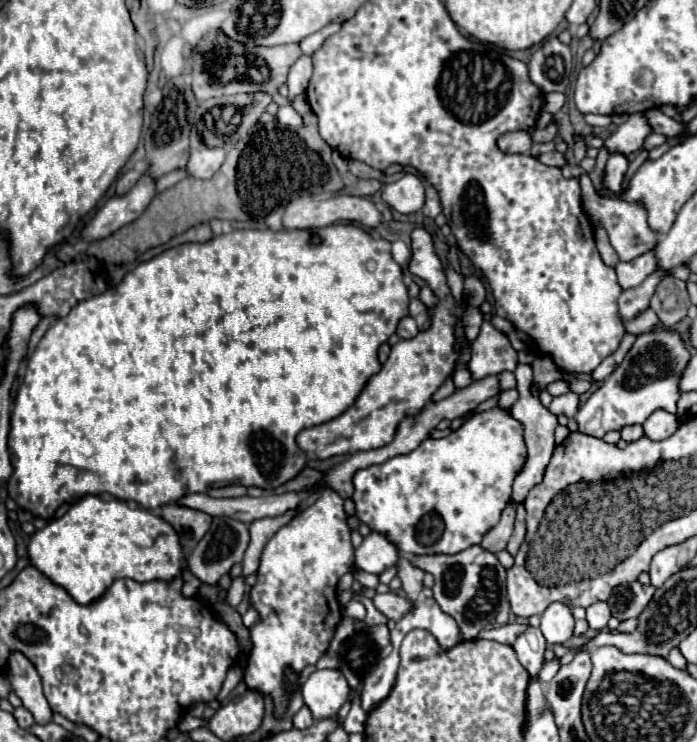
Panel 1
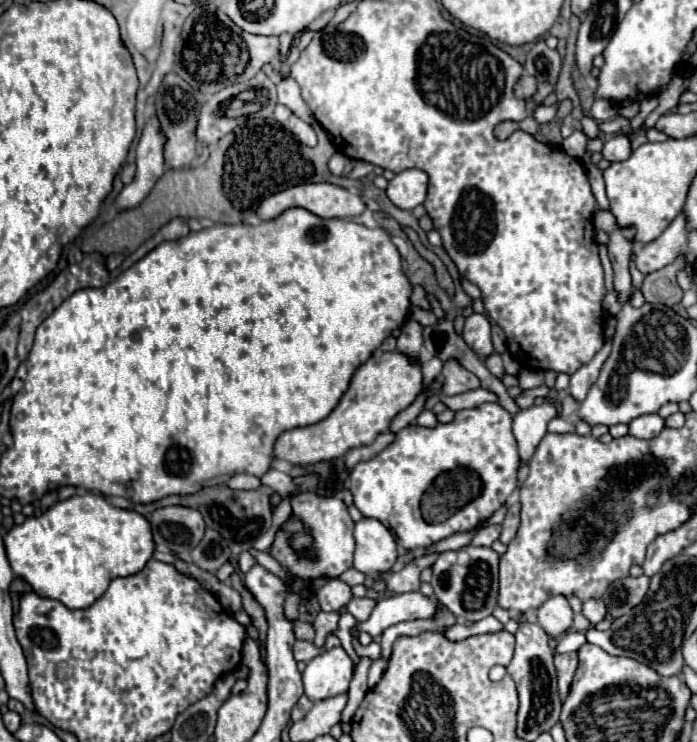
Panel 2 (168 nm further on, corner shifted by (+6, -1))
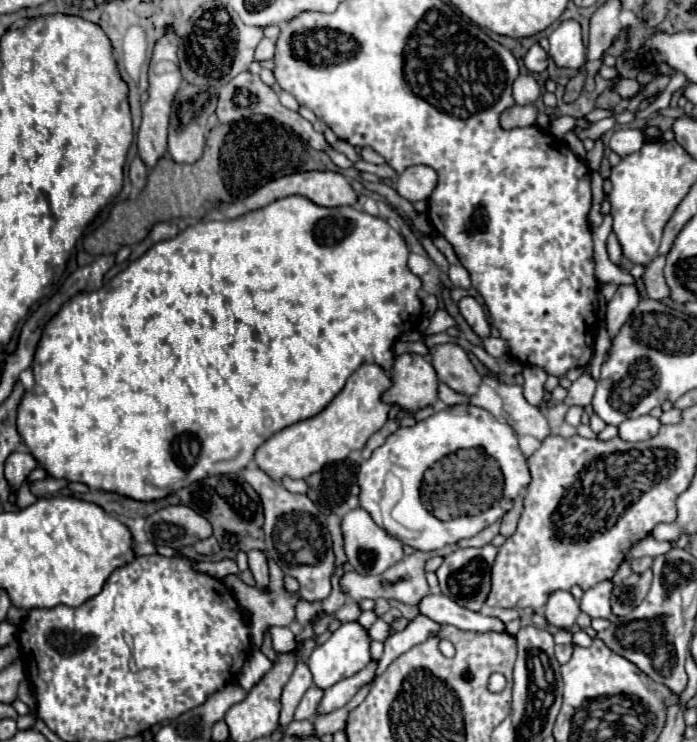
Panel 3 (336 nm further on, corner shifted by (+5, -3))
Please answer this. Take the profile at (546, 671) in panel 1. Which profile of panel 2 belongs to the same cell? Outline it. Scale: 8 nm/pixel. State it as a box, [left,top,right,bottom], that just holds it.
[555,632,587,654]

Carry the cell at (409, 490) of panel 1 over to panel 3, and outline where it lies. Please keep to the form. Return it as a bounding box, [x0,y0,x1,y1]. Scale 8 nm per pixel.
[358,404,530,550]

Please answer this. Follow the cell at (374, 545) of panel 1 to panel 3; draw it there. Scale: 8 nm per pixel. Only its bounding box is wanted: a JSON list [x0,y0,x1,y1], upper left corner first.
[342,508,402,574]

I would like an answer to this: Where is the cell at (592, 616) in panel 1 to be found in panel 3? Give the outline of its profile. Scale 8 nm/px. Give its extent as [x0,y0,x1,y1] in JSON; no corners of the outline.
[580,580,612,618]

